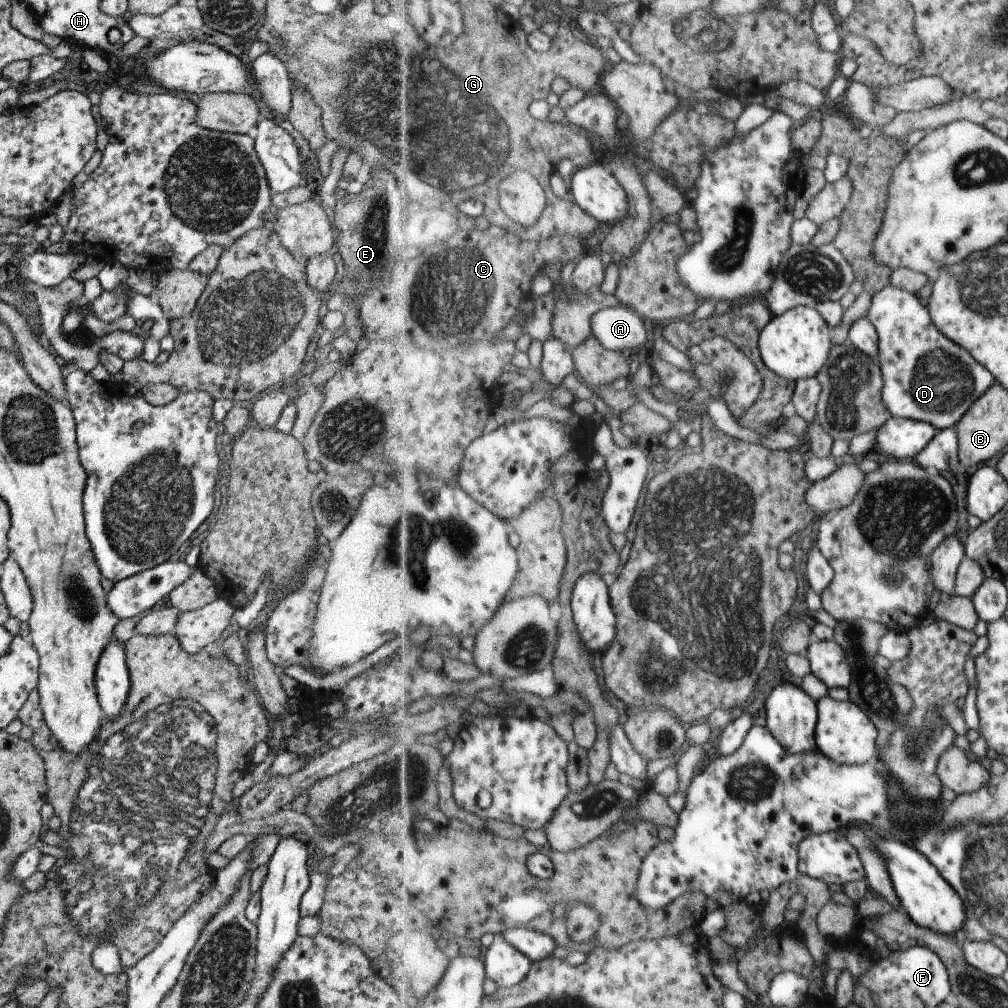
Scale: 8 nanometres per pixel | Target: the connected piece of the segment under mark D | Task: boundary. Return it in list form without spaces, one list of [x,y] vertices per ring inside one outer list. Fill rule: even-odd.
[[[891,284],[882,292],[879,292],[874,296],[869,317],[875,322],[881,338],[880,361],[883,364],[883,373],[887,384],[884,387],[883,395],[885,402],[887,403],[888,408],[893,412],[894,417],[924,421],[933,424],[939,431],[952,429],[967,416],[968,411],[975,405],[975,402],[979,401],[980,398],[982,398],[998,382],[996,375],[987,366],[984,366],[984,363],[981,363],[969,350],[966,350],[966,348],[960,346],[959,343],[954,342],[951,338],[948,338],[948,335],[945,335],[943,331],[939,330],[939,326],[935,323],[931,310],[928,306],[922,304],[919,295],[902,290],[900,287]]]

